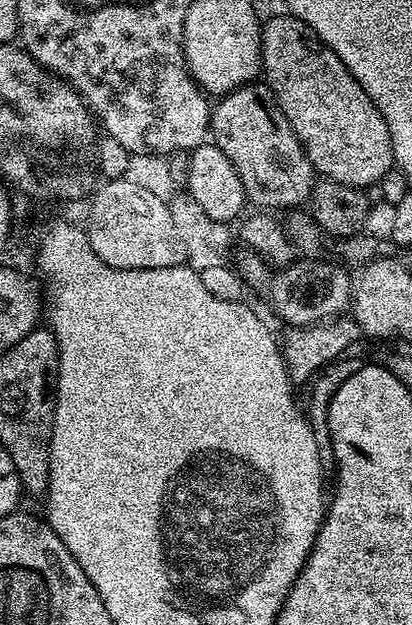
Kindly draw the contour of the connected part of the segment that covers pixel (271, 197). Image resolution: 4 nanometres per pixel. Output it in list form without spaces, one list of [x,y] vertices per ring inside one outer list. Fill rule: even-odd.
[[[252,82],[221,96],[210,112],[209,134],[240,173],[244,193],[255,208],[278,213],[281,207],[298,209],[309,200],[315,169],[269,87]]]

